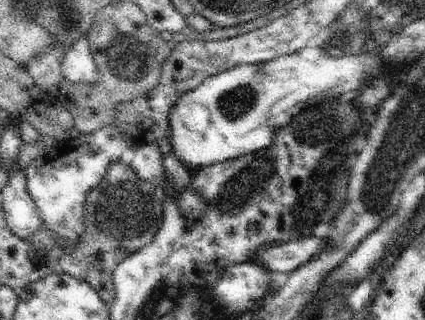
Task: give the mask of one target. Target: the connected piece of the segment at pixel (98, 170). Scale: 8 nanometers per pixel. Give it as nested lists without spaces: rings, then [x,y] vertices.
[[[113,123],[96,133],[61,141],[25,168],[28,193],[33,197],[46,229],[54,233],[64,250],[74,247],[82,233],[86,233],[82,217],[88,193],[102,183],[110,163],[121,161],[122,153],[131,143],[132,137],[118,131]]]

